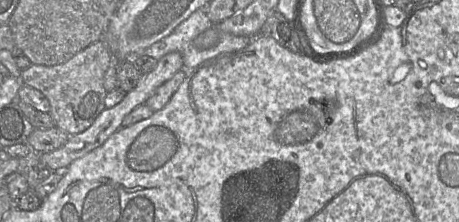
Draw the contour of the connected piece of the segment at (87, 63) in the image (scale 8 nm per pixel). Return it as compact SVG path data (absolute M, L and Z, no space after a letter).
M99 40L79 51L68 61L43 66L31 64L22 70L23 85L39 90L49 101L49 114L55 126L69 135L79 134L88 129L106 108L104 75L108 68L115 64L115 59L104 40Z

